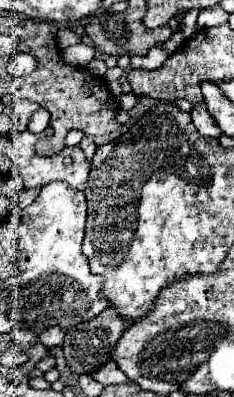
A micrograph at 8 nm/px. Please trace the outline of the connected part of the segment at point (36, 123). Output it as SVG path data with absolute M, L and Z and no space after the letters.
M40 108L40 110L36 110L36 112L34 112L34 116L30 118L30 122L28 122L28 130L30 130L30 132L34 132L34 134L38 134L49 126L49 122L49 112L44 108Z

